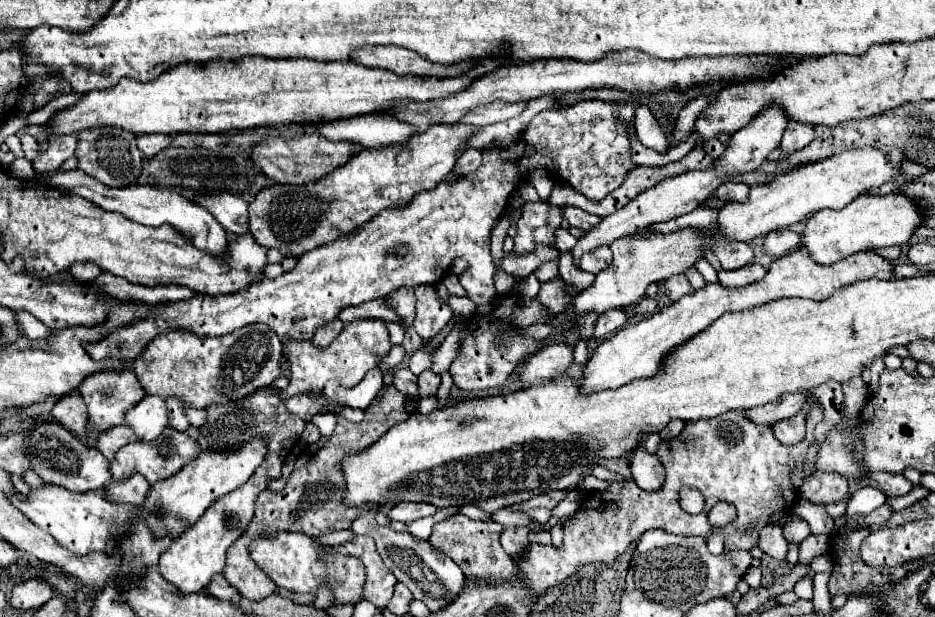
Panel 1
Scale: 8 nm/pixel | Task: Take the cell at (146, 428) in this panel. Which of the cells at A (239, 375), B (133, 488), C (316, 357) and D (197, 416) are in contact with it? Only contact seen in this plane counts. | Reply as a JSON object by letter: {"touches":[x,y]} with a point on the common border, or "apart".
{"A":{"touches":[155,395]},"B":"apart","C":"apart","D":"apart"}

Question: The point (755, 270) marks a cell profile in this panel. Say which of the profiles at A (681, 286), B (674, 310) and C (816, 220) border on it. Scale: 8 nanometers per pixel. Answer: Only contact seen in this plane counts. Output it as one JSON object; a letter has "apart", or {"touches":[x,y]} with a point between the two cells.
{"A":"apart","B":{"touches":[742,285]},"C":"apart"}

